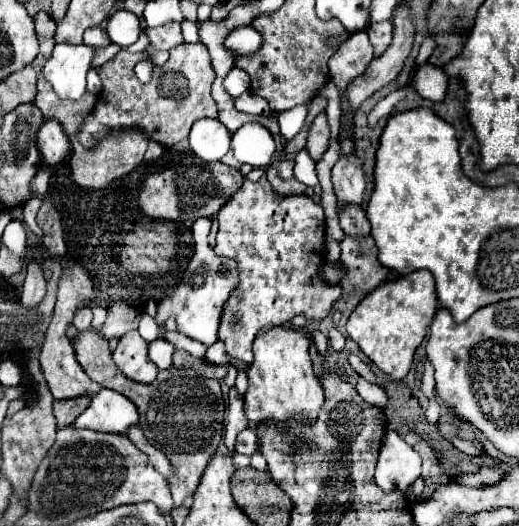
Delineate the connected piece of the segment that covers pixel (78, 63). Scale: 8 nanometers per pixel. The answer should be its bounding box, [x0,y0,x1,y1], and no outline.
[42,44,94,100]

